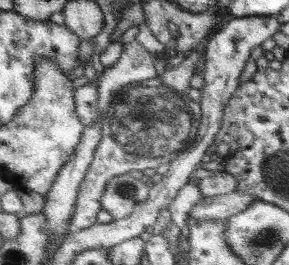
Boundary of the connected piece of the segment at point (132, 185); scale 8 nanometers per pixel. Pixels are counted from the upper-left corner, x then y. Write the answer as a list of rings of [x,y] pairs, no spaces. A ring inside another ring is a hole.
[[[129,174],[110,178],[101,194],[102,209],[114,219],[128,217],[136,204],[144,202],[149,195],[150,185]]]

